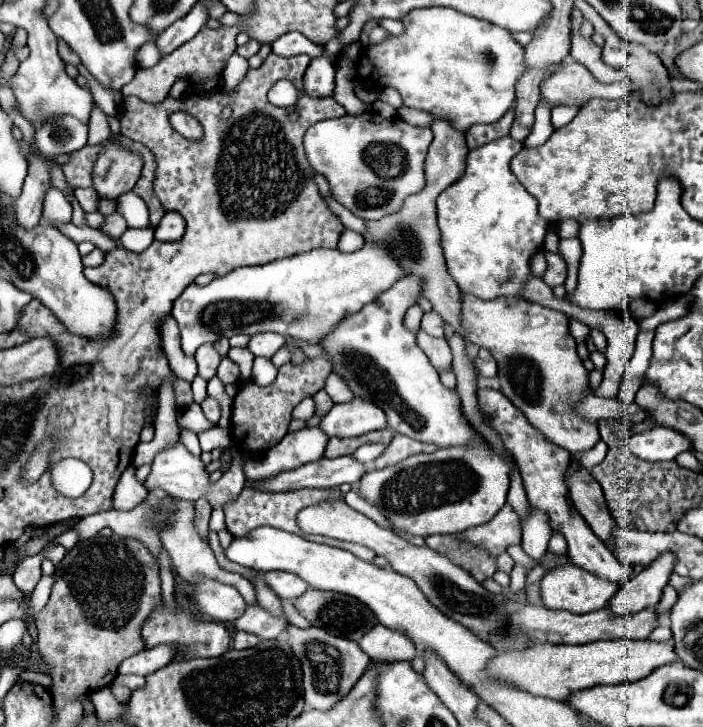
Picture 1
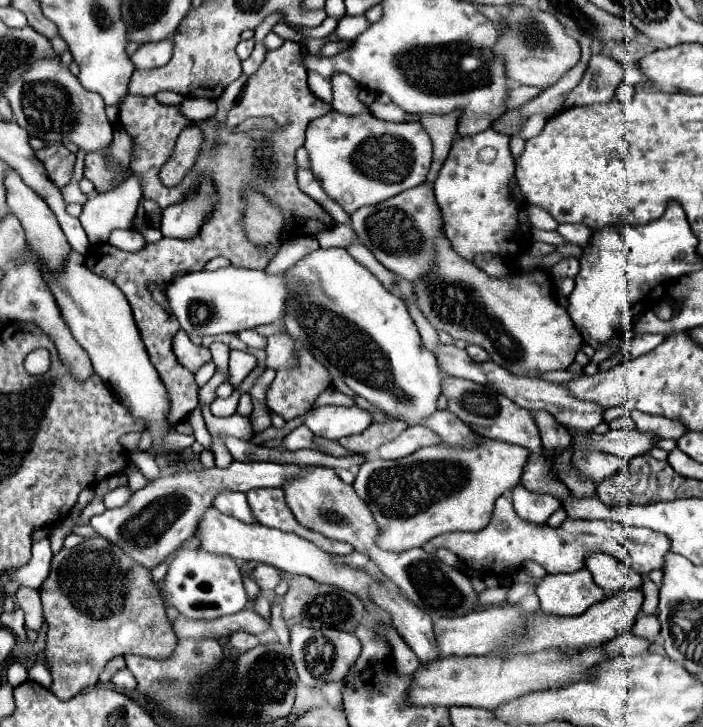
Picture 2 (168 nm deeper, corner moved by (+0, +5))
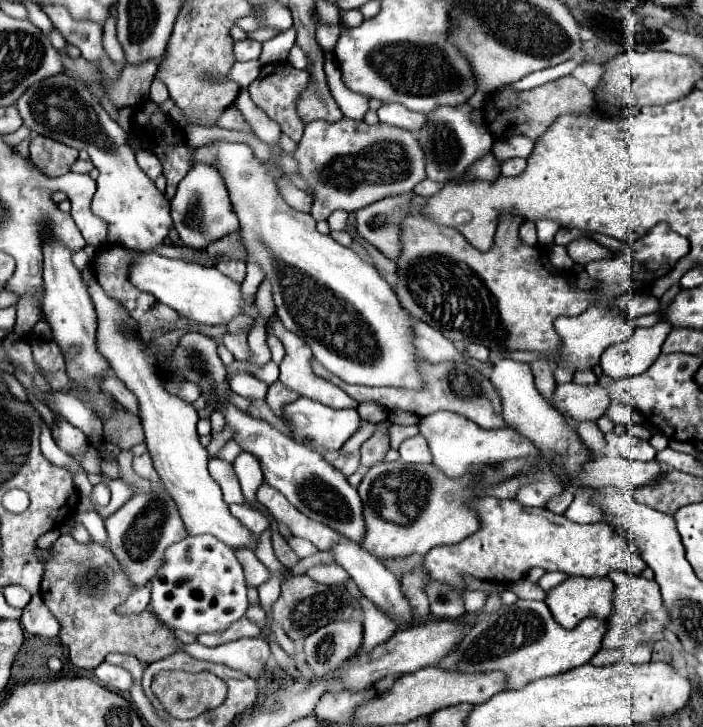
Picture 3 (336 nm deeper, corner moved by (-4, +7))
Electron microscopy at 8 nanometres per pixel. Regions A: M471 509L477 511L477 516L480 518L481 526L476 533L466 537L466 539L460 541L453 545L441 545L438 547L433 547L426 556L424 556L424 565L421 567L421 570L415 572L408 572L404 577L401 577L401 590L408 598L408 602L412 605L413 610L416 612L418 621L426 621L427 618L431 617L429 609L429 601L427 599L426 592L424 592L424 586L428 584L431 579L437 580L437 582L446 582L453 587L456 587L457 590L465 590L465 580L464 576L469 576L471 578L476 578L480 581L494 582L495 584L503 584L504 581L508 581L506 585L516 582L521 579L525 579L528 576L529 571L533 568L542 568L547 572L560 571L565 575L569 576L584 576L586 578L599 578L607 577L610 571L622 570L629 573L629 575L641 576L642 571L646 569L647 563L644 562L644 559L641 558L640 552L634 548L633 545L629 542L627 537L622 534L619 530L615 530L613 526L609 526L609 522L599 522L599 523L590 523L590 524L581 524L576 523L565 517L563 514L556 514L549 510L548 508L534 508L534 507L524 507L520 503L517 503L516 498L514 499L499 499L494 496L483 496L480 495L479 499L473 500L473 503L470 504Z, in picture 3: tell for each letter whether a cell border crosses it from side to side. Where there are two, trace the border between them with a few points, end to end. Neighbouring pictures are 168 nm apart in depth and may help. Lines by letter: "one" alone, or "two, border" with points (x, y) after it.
A: one

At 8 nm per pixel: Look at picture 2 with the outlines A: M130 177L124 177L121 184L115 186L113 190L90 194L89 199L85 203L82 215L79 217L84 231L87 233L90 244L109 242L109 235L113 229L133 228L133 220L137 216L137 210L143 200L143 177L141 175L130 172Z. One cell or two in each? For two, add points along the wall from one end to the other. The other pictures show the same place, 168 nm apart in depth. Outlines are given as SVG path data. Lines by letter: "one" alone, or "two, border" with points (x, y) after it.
A: one

